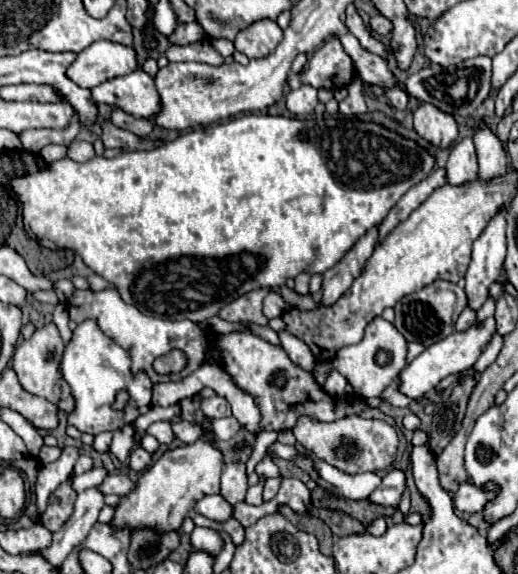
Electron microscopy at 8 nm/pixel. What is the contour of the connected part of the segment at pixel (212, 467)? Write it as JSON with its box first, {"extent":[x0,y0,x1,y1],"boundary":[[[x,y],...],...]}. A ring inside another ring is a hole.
{"extent":[113,420,223,532],"boundary":[[[209,420],[201,422],[201,428],[205,434],[193,442],[185,444],[183,448],[173,448],[167,450],[153,466],[149,466],[137,480],[137,488],[123,496],[115,508],[115,518],[113,526],[121,528],[143,528],[151,526],[159,532],[169,532],[177,530],[187,516],[189,510],[193,510],[193,502],[207,494],[219,494],[221,486],[221,470],[223,470],[223,454],[215,446],[215,436],[213,436],[213,426]]]}

